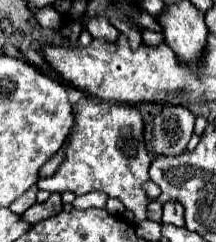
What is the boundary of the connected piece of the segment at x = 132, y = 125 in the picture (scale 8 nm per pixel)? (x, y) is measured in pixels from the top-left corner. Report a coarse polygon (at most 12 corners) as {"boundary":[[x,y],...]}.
{"boundary":[[82,98],[48,192],[100,190],[147,218],[136,108]]}

